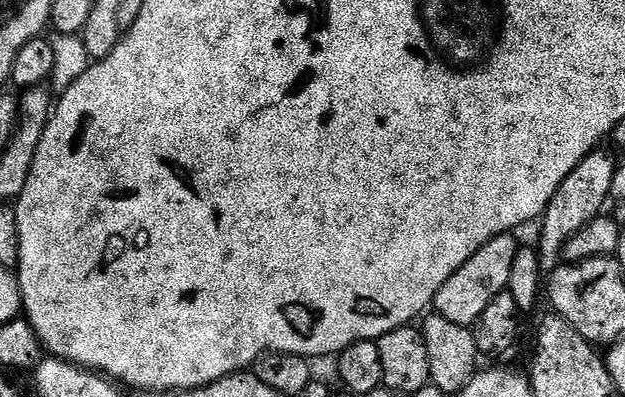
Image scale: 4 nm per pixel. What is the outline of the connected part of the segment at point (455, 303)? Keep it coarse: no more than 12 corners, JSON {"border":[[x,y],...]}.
{"border":[[484,242],[444,286],[433,311],[465,328],[506,291],[520,247]]}

